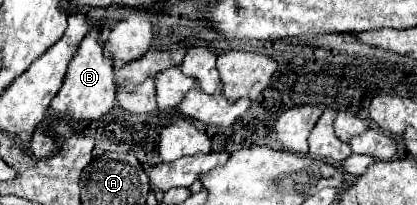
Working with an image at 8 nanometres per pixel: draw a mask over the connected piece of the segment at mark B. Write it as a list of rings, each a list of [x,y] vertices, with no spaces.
[[[93,27],[79,43],[79,47],[69,63],[67,77],[65,77],[59,93],[51,101],[51,109],[53,109],[53,111],[49,109],[51,117],[63,117],[63,119],[71,119],[71,121],[99,119],[113,107],[115,95],[117,95],[117,85],[113,83],[115,69],[113,69],[113,61],[109,57],[105,57],[105,53],[103,53],[103,41],[99,39],[99,35],[101,35],[101,29]]]

